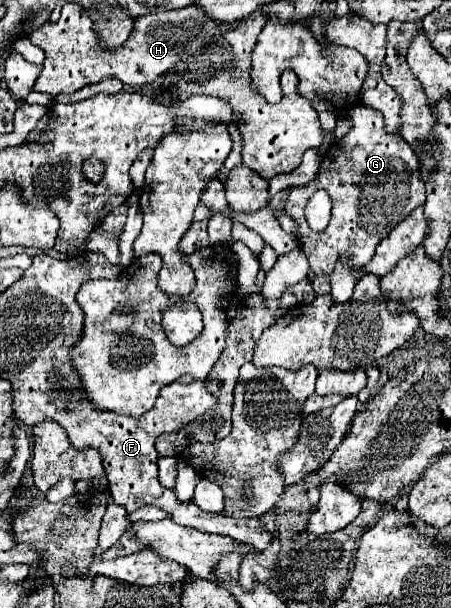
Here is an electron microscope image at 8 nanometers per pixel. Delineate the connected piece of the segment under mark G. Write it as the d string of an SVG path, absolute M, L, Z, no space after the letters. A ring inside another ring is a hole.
M360 104L350 109L349 117L354 122L352 129L322 156L316 179L304 187L292 187L286 201L286 213L298 225L300 249L312 269L308 281L316 295L330 293L330 275L336 261L348 261L350 269L362 269L372 259L376 245L426 201L418 157L400 135L385 130L382 113ZM318 189L328 191L334 203L332 221L322 233L314 233L304 217L304 207Z

